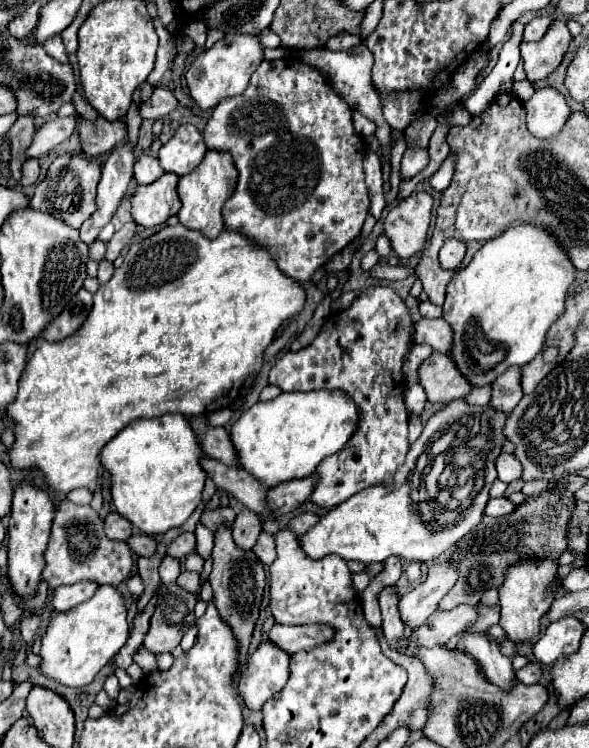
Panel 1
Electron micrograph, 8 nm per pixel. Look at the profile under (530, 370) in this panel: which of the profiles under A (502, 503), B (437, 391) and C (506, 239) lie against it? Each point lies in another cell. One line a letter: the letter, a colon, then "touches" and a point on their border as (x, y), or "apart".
A: apart
B: apart
C: touches (532, 359)

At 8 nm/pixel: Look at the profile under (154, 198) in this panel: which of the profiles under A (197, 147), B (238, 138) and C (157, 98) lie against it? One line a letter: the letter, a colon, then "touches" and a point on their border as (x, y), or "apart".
A: touches (172, 173)
B: apart
C: apart

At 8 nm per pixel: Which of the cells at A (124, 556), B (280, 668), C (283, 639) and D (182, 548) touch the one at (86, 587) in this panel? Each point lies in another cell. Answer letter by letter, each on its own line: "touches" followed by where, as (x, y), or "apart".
A: touches (77, 582)
B: apart
C: apart
D: apart

